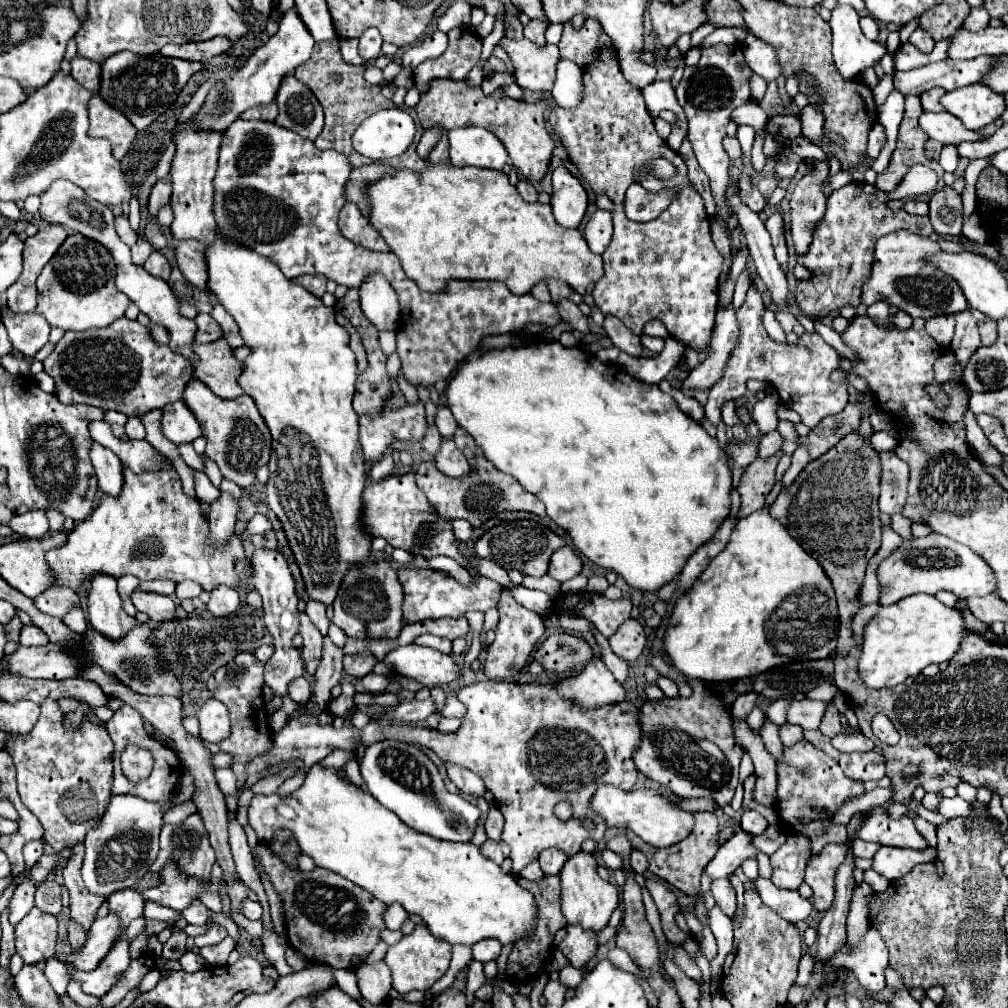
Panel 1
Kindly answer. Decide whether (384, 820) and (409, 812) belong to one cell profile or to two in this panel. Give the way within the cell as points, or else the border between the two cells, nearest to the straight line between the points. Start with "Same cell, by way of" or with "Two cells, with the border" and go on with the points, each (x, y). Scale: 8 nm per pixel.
Two cells, with the border (367, 790), (372, 794), (372, 797), (377, 799), (377, 802), (380, 802), (384, 807), (398, 815), (408, 827), (439, 839)

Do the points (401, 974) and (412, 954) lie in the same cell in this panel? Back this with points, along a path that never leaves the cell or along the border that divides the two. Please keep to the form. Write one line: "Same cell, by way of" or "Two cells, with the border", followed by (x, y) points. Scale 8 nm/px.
Same cell, by way of (406, 965)

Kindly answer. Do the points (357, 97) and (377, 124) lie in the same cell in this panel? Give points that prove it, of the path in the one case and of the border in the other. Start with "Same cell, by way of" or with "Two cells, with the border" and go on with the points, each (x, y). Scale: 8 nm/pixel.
Two cells, with the border (352, 137), (356, 129), (362, 124), (362, 121), (365, 121), (379, 110), (394, 108), (395, 106)

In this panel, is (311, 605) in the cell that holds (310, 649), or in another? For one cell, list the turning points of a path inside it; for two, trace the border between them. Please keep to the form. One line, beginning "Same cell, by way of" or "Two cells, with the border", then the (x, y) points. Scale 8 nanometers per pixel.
Two cells, with the border (304, 611), (308, 614), (308, 617), (312, 620), (312, 623), (314, 623), (314, 625), (320, 630), (320, 633), (322, 633), (323, 636)

